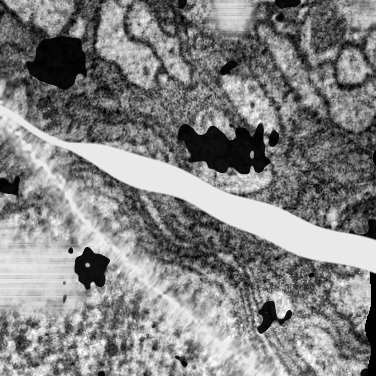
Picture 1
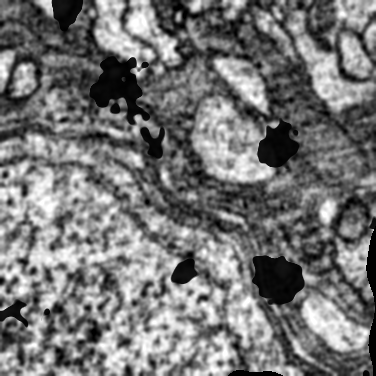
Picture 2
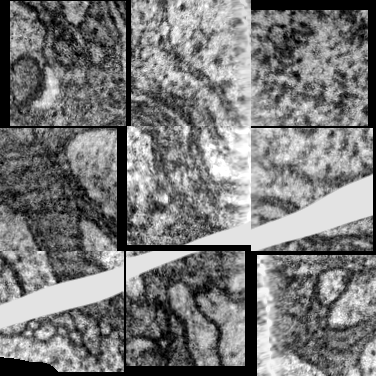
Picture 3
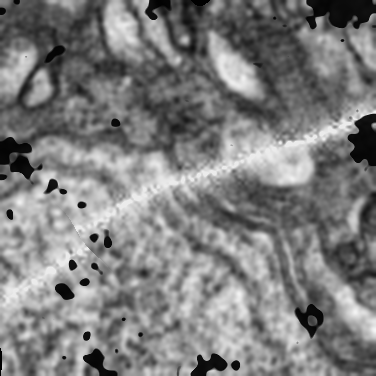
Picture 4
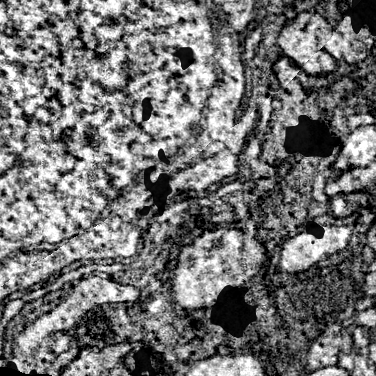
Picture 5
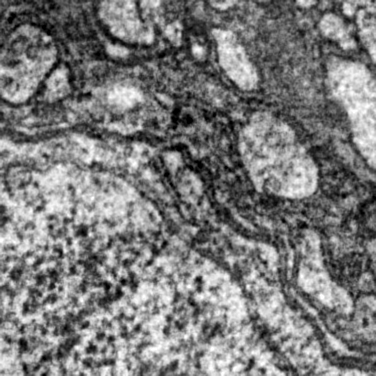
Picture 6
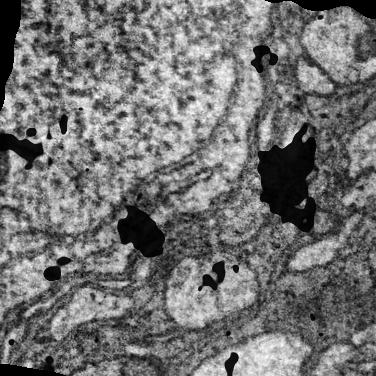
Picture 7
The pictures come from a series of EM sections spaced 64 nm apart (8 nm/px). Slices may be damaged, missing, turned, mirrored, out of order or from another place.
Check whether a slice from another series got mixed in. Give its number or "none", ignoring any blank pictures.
none

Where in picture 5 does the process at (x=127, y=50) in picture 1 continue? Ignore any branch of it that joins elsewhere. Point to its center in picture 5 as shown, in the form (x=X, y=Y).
(x=359, y=149)

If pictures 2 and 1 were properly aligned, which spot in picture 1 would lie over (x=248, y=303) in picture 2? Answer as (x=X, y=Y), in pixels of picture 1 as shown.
(x=242, y=337)

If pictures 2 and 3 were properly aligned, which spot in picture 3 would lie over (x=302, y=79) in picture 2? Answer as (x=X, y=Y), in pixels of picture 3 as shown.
(x=35, y=228)

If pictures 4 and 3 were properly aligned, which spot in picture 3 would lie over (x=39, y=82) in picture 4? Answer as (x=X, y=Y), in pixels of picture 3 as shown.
(x=329, y=292)

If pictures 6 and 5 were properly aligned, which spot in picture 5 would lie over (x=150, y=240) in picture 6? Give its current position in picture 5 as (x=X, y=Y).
(x=131, y=153)

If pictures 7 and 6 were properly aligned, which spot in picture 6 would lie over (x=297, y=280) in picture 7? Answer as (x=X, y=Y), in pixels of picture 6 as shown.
(x=260, y=70)

